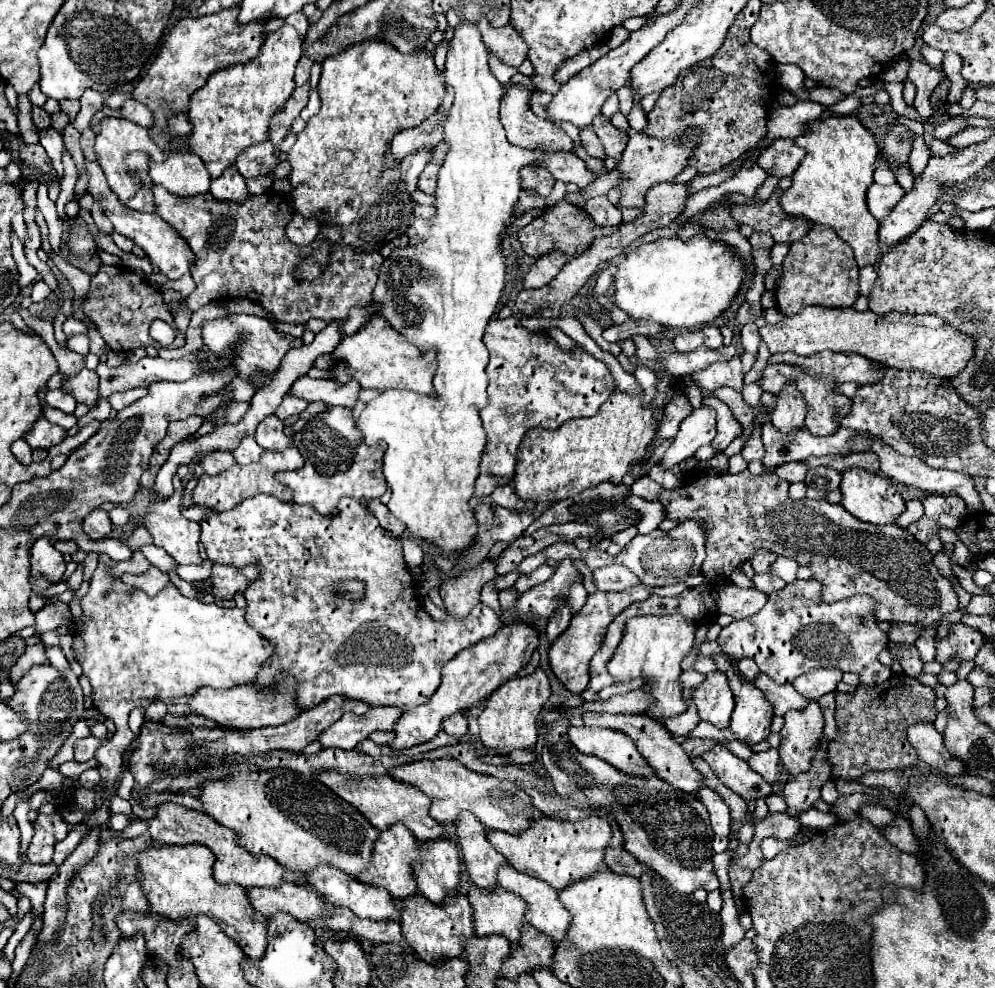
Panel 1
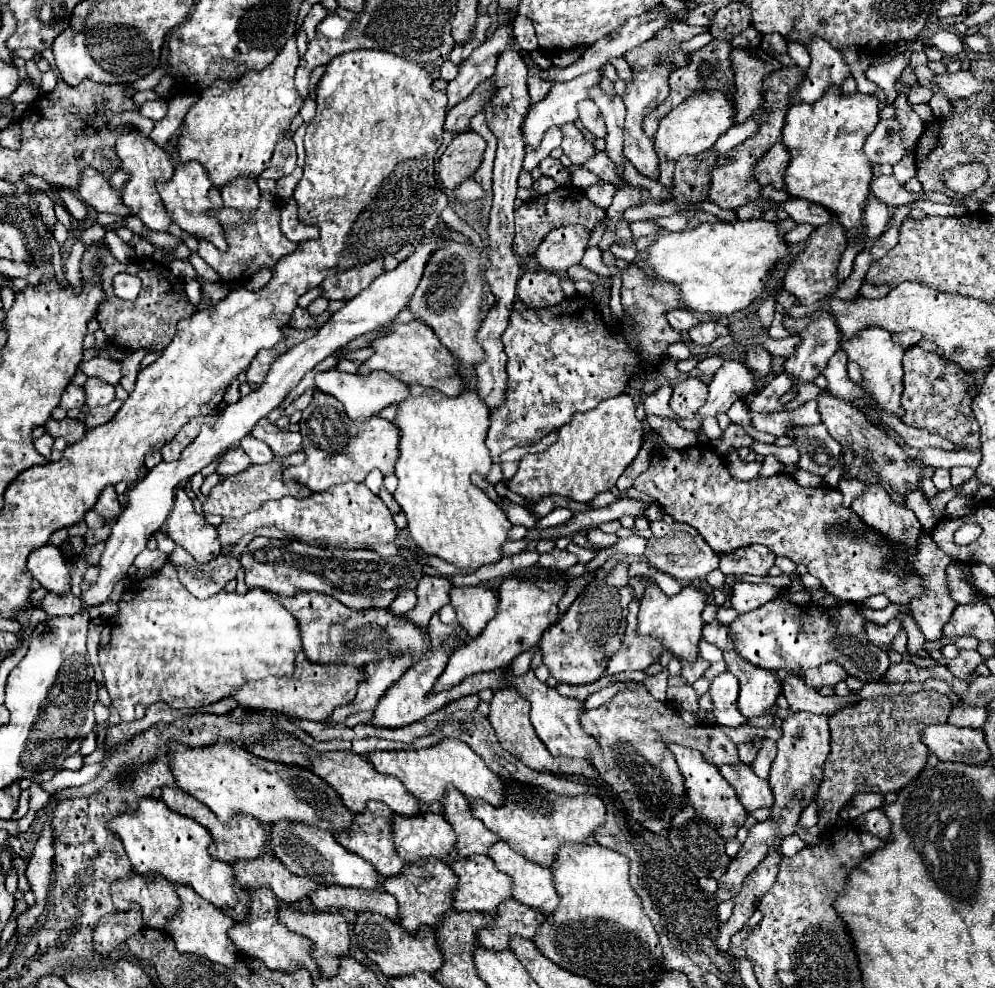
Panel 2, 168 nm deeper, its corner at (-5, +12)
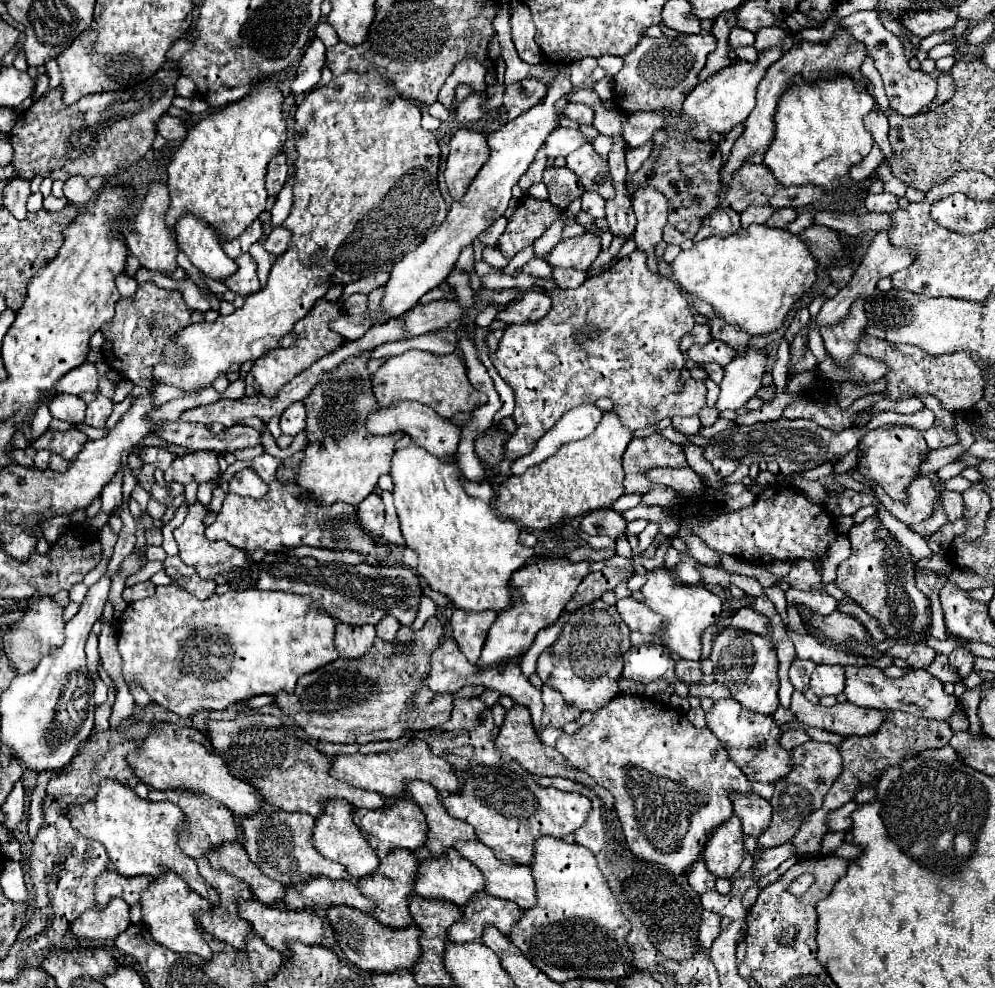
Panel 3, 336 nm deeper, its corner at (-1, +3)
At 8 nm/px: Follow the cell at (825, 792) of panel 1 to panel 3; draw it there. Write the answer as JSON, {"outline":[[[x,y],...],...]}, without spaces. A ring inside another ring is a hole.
{"outline":[[[849,802],[837,810],[833,810],[829,816],[827,816],[827,826],[829,830],[841,830],[841,832],[849,832],[853,822],[851,822],[851,812],[857,808],[859,804],[857,802]]]}

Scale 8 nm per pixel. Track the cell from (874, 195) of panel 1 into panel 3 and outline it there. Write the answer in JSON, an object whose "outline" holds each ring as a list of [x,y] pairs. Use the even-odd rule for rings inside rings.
{"outline":[[[881,192],[881,194],[867,194],[865,198],[865,206],[869,212],[895,212],[897,206],[897,196],[889,194],[889,192]]]}

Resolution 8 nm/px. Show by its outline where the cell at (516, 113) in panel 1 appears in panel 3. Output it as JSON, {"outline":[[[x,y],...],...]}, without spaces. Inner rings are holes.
{"outline":[[[583,144],[575,152],[567,156],[567,168],[577,174],[585,190],[593,190],[601,194],[605,200],[613,198],[613,184],[607,168],[607,160],[603,160],[591,144]]]}

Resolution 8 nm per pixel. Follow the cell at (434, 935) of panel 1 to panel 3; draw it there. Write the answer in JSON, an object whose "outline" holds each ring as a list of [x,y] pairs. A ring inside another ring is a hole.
{"outline":[[[395,850],[391,856],[381,860],[381,866],[375,874],[359,880],[359,890],[377,902],[377,910],[373,916],[391,928],[407,928],[413,924],[413,916],[409,914],[409,896],[413,896],[415,880],[419,876],[419,860],[409,850]]]}

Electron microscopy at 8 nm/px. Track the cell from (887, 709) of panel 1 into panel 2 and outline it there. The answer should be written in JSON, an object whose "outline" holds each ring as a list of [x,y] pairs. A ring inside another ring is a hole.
{"outline":[[[919,691],[913,695],[897,695],[897,697],[875,697],[875,699],[863,699],[853,707],[845,707],[845,711],[839,711],[837,715],[829,717],[831,727],[831,753],[825,761],[825,779],[819,787],[817,797],[817,811],[819,811],[819,825],[831,825],[839,819],[839,811],[851,801],[855,793],[861,791],[875,791],[875,793],[887,793],[887,791],[899,791],[905,787],[913,775],[919,775],[919,771],[927,763],[927,747],[921,741],[921,731],[925,731],[927,725],[933,723],[945,723],[951,713],[951,701],[947,695],[939,691]]]}

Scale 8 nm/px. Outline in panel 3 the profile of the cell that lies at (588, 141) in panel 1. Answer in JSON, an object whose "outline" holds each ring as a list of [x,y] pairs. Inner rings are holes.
{"outline":[[[569,102],[567,108],[565,108],[565,116],[569,120],[575,120],[581,126],[591,126],[595,112],[593,112],[593,108],[589,108],[585,104],[573,104],[573,102]]]}

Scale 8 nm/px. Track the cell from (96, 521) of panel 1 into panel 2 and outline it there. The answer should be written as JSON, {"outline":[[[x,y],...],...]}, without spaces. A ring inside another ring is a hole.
{"outline":[[[109,485],[105,487],[105,491],[101,491],[95,507],[93,507],[99,515],[103,515],[107,521],[113,521],[119,517],[121,513],[121,505],[119,505],[119,499],[117,499],[117,493],[115,493],[115,487]]]}

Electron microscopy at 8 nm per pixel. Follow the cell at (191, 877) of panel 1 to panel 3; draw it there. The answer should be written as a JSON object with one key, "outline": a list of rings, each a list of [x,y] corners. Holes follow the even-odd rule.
{"outline":[[[101,780],[99,792],[93,802],[71,806],[69,820],[75,830],[85,838],[99,840],[107,848],[107,854],[121,876],[149,876],[161,878],[167,870],[179,874],[193,892],[209,900],[213,906],[219,902],[217,890],[213,890],[203,876],[199,876],[197,862],[181,852],[179,830],[185,826],[185,816],[177,804],[171,802],[147,802],[141,800],[129,786],[117,784],[115,780]]]}

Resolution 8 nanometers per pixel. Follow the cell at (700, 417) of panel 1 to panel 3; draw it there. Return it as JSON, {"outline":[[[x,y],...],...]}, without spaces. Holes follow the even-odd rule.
{"outline":[[[749,348],[743,356],[729,362],[723,368],[725,376],[723,376],[723,382],[719,384],[721,392],[719,392],[719,400],[715,408],[719,412],[743,408],[761,388],[765,362],[767,362],[765,352],[755,348]]]}

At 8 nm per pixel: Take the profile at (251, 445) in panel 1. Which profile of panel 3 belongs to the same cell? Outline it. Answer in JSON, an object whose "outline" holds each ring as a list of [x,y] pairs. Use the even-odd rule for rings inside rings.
{"outline":[[[263,452],[261,456],[257,456],[257,458],[251,460],[251,468],[253,468],[253,470],[261,476],[261,480],[265,480],[265,482],[275,480],[275,470],[277,470],[279,464],[281,464],[281,460],[277,460],[275,456],[271,456],[271,454],[267,454],[267,452]]]}

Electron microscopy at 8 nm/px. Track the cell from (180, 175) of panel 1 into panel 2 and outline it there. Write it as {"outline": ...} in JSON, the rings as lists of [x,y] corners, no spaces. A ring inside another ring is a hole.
{"outline":[[[187,163],[187,165],[177,165],[175,167],[175,175],[171,181],[159,183],[157,191],[165,203],[165,209],[169,211],[171,219],[191,237],[195,239],[205,239],[209,243],[213,243],[219,251],[227,251],[227,241],[223,237],[223,227],[219,223],[219,219],[215,215],[211,215],[211,209],[221,209],[223,201],[221,201],[221,193],[219,189],[215,189],[207,175],[205,169],[199,163]]]}

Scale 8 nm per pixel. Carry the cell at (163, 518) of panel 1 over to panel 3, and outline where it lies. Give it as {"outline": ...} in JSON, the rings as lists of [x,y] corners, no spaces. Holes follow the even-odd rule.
{"outline":[[[191,504],[185,522],[175,528],[175,540],[179,544],[179,556],[187,566],[193,566],[201,578],[211,578],[217,584],[229,584],[235,590],[249,590],[255,588],[257,578],[257,566],[253,562],[247,562],[249,554],[227,544],[221,540],[209,540],[205,532],[203,518],[207,514],[207,508],[203,504]]]}

